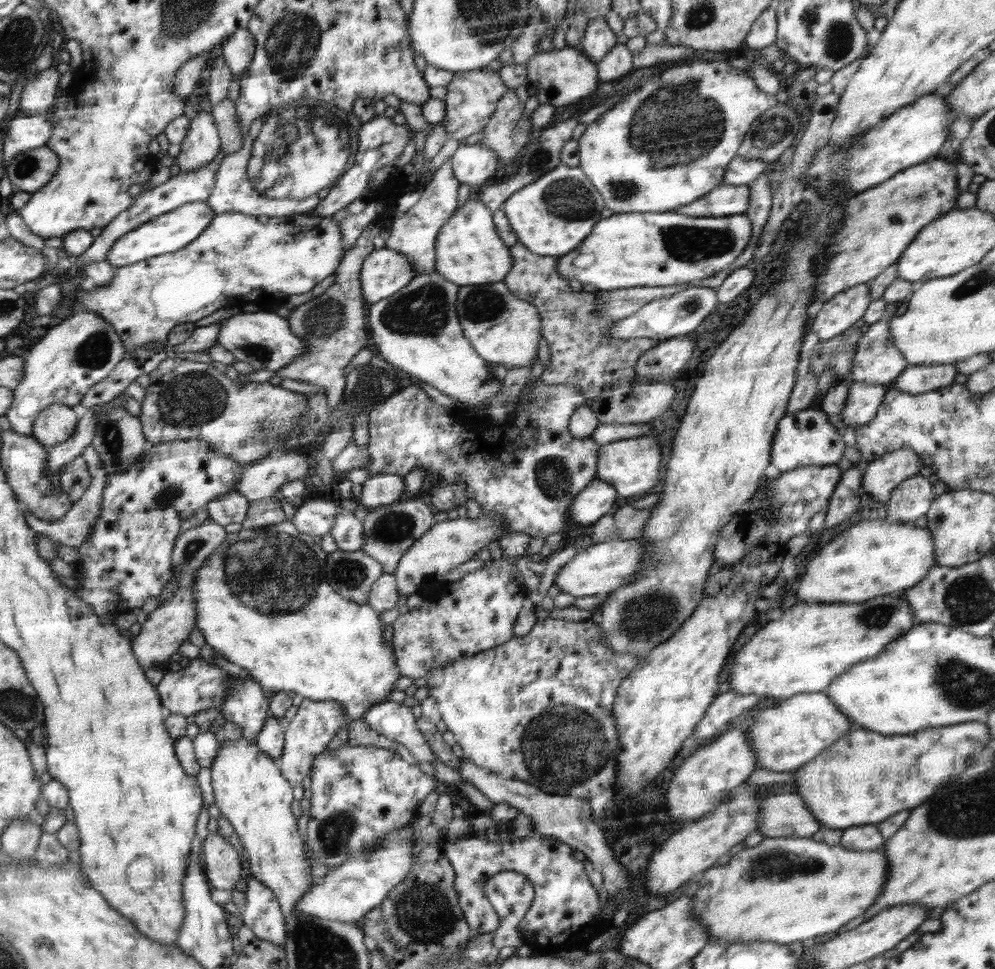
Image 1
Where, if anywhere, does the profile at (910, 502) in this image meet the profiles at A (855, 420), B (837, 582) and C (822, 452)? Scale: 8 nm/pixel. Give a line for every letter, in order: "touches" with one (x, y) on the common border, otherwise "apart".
A: apart
B: touches (903, 523)
C: apart

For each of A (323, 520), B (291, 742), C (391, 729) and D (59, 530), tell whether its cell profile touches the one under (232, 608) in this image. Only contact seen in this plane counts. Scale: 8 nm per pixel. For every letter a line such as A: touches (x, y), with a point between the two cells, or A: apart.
A: touches (300, 531)
B: touches (323, 699)
C: touches (372, 706)
D: apart

